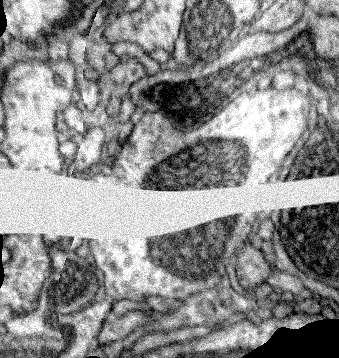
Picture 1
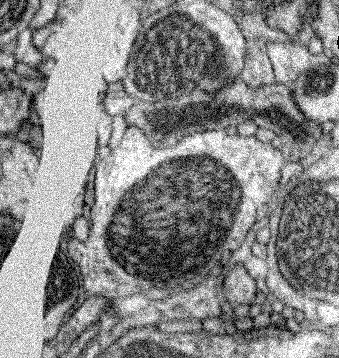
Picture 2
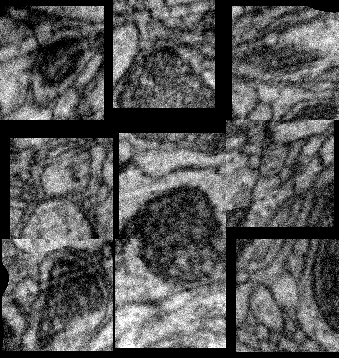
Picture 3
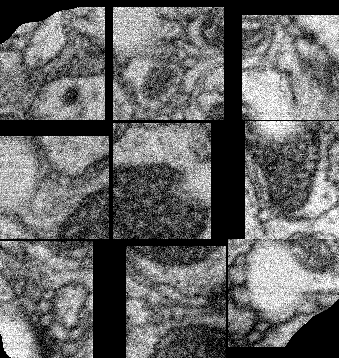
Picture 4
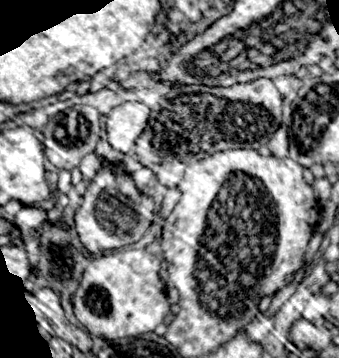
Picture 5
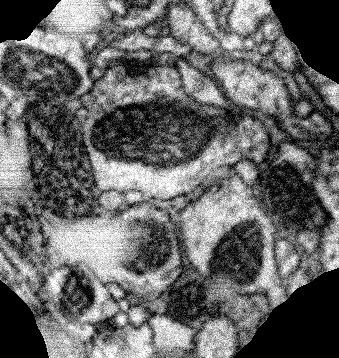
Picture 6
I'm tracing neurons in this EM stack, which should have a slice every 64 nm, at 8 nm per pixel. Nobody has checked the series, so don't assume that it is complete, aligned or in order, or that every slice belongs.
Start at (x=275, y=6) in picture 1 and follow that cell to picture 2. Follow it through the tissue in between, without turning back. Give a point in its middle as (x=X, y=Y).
(x=258, y=69)

